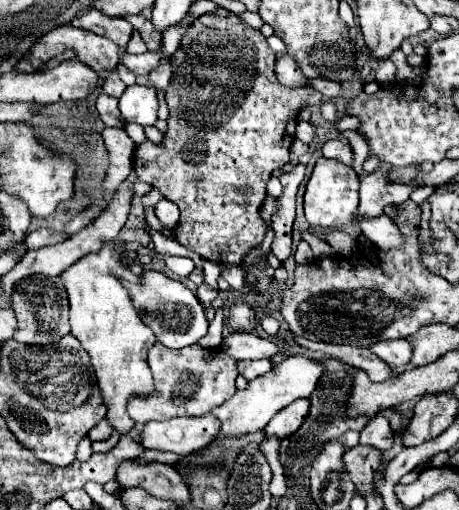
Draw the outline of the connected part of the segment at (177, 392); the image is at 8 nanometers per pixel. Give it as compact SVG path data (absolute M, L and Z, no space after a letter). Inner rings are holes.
M154 343L148 353L148 365L154 375L156 391L144 397L134 395L128 401L128 415L134 423L140 425L144 425L146 421L166 421L182 415L206 415L212 407L222 405L236 391L236 361L224 351L202 349L198 345L190 345L184 349L168 349L162 343Z

